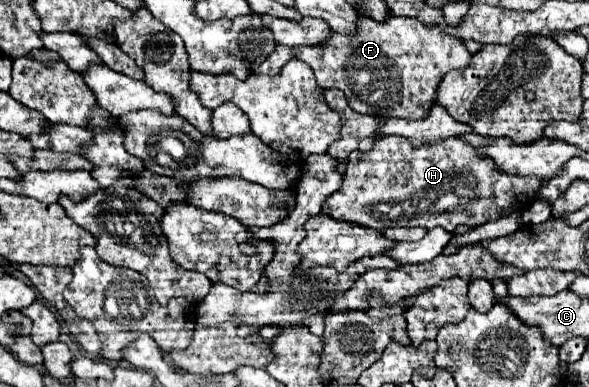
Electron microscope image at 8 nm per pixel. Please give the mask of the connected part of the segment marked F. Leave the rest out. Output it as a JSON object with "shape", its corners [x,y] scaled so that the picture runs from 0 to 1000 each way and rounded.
{"shape":[[[611,44],[608,85],[564,85],[547,121],[469,116],[465,137],[455,142],[445,168],[431,173],[431,183],[472,194],[499,147],[530,173],[547,230],[584,235],[594,256],[594,276],[608,292],[716,307],[730,292],[754,194],[767,178],[795,173],[801,142],[781,101],[744,80],[744,70],[723,70],[699,44],[662,44],[655,59],[635,59],[625,44]]]}

